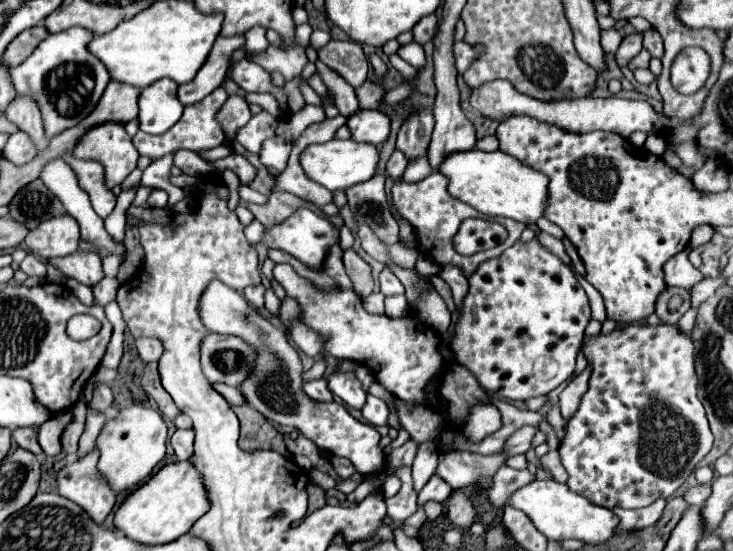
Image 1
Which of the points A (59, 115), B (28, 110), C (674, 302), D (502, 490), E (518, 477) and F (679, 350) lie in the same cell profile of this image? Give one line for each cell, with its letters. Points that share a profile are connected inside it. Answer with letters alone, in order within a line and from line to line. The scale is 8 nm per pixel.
A
B
C
D E
F

